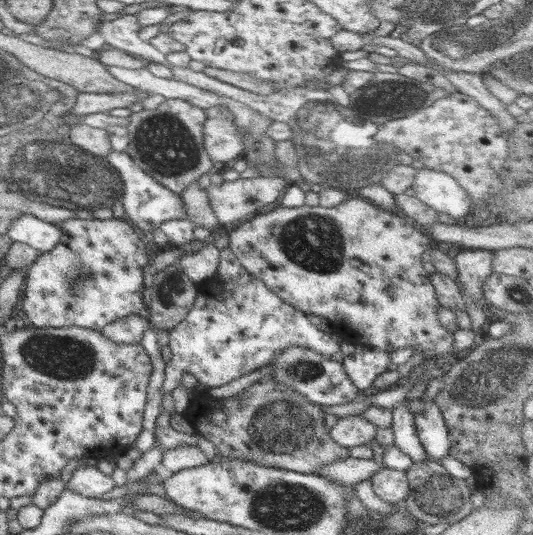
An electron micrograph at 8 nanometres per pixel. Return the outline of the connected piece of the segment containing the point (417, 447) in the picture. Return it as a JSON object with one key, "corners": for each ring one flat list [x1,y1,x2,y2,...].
{"corners":[[404,401,399,403,392,411,393,446,401,453,407,455,412,463,421,463,429,459,423,450,417,434,415,434,414,415,405,408]]}

